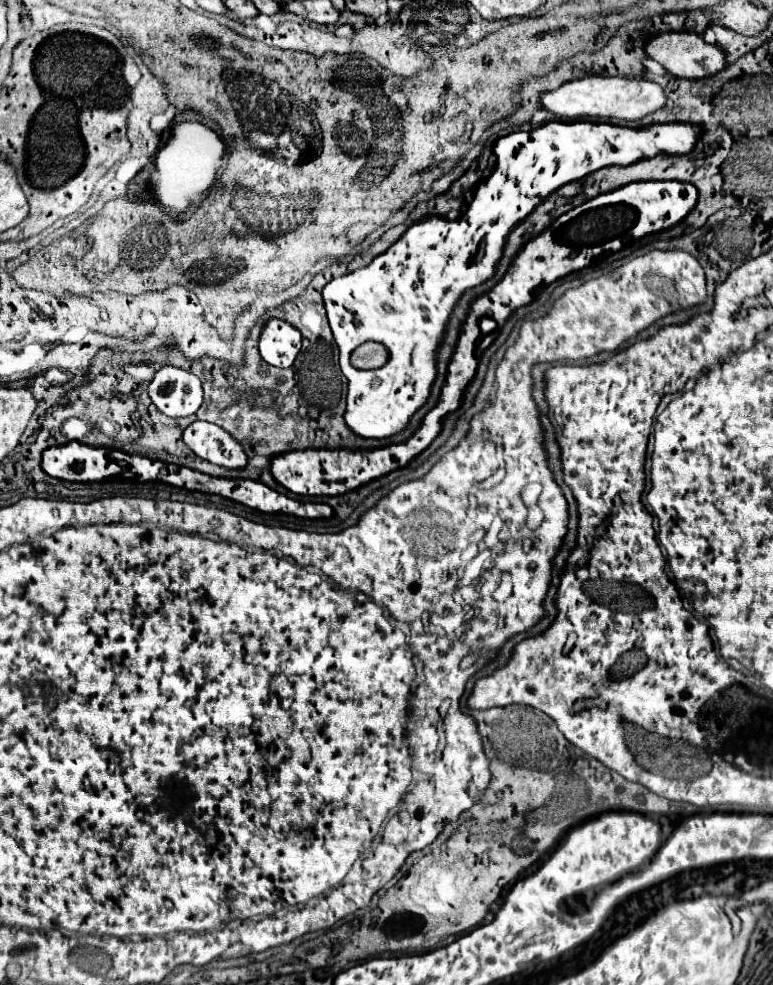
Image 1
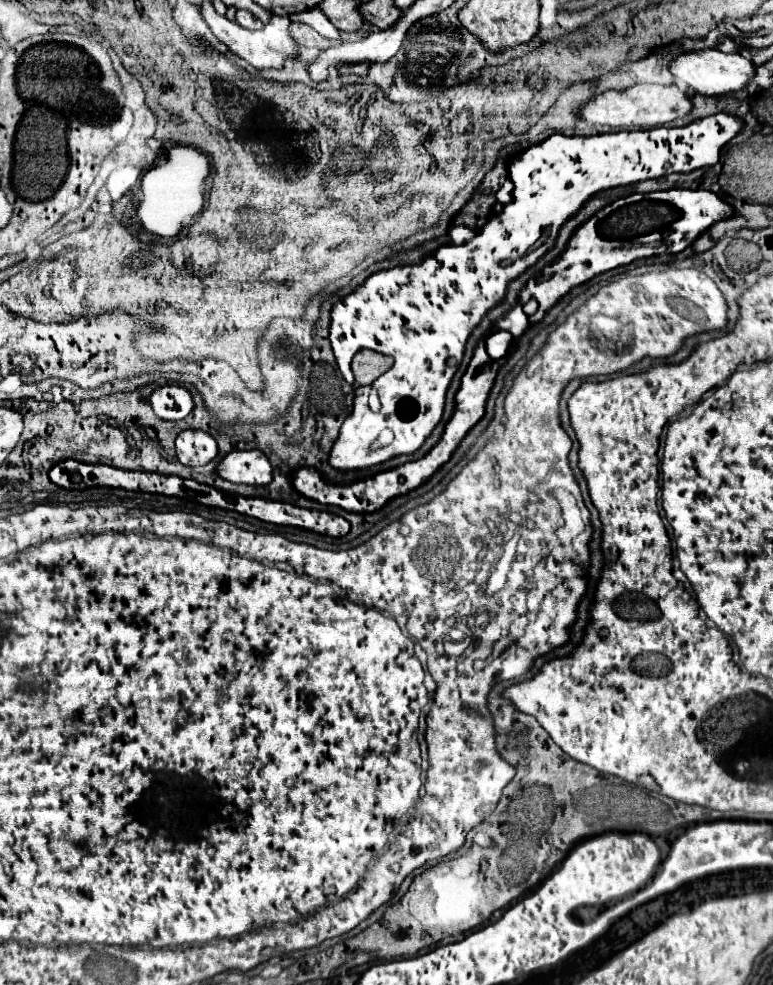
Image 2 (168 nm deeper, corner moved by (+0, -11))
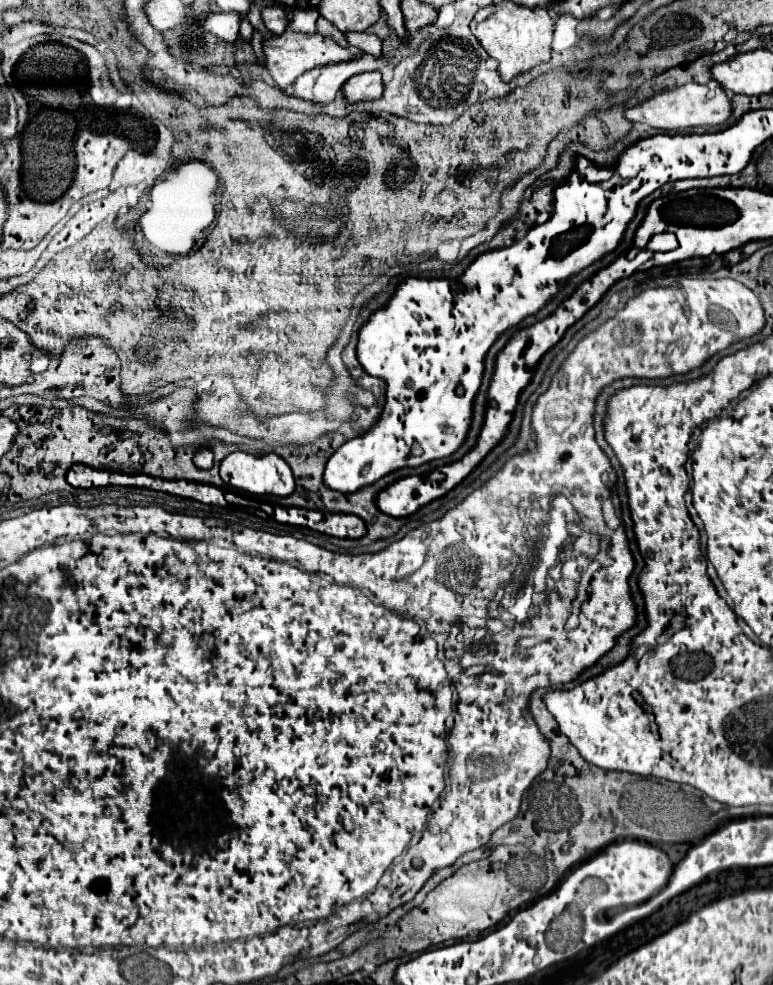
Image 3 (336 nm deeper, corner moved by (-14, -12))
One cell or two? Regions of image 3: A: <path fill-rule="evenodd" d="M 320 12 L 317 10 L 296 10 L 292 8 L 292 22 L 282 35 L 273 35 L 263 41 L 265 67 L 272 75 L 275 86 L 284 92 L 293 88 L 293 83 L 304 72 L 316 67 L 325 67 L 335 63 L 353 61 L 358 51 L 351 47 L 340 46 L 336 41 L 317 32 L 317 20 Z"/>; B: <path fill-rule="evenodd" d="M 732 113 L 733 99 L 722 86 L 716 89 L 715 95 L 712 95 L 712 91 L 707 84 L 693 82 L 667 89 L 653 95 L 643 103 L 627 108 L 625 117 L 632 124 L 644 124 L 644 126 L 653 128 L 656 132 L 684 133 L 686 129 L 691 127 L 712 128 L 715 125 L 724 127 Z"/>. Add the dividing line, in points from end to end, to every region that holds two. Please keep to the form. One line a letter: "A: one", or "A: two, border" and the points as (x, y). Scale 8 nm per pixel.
A: two, border (289, 27), (291, 30), (308, 34), (317, 32)
B: one

